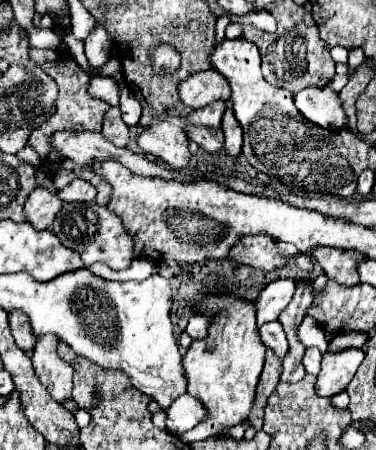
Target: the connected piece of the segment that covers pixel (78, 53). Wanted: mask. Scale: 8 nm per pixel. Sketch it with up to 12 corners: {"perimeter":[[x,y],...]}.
{"perimeter":[[71,31],[59,35],[77,64],[93,77],[101,75],[89,65],[83,41]]}

